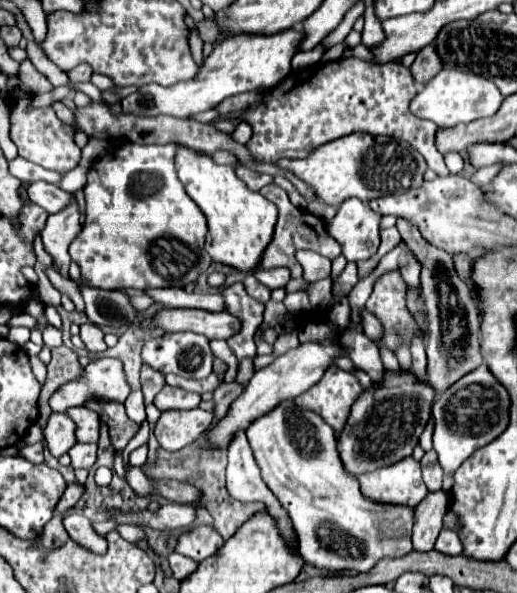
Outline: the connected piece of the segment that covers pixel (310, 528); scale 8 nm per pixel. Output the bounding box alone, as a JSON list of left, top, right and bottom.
[245,399,413,573]

